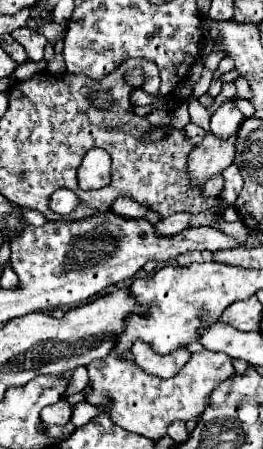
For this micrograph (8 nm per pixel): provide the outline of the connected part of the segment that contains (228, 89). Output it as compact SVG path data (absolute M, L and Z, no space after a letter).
M225 82L223 84L223 90L221 90L221 94L215 98L215 102L213 102L213 106L209 106L207 110L213 114L221 104L225 104L225 100L231 100L235 96L235 86L233 86L233 82Z

